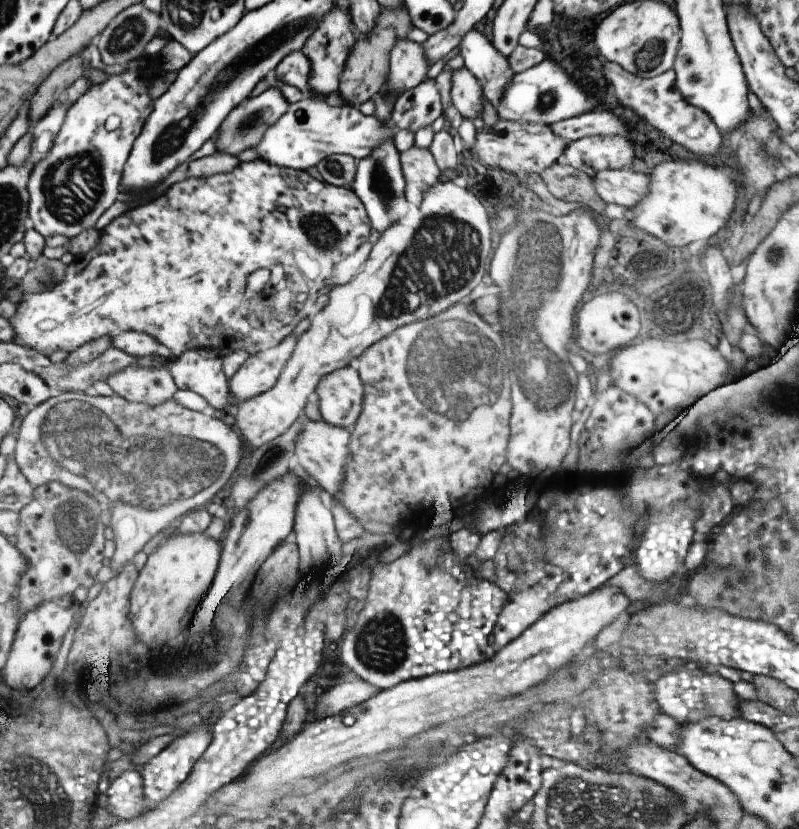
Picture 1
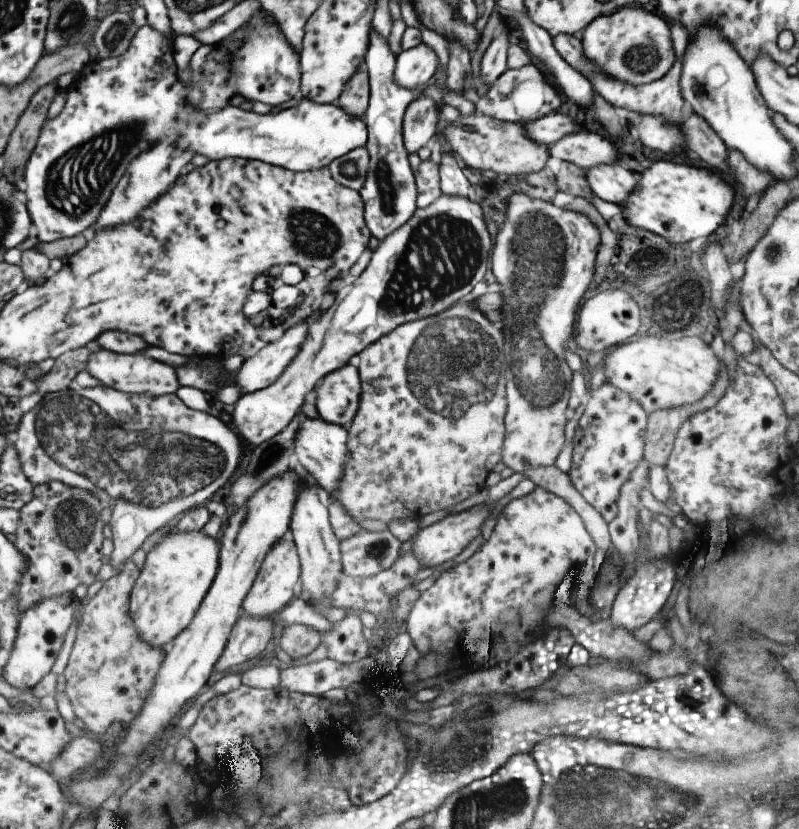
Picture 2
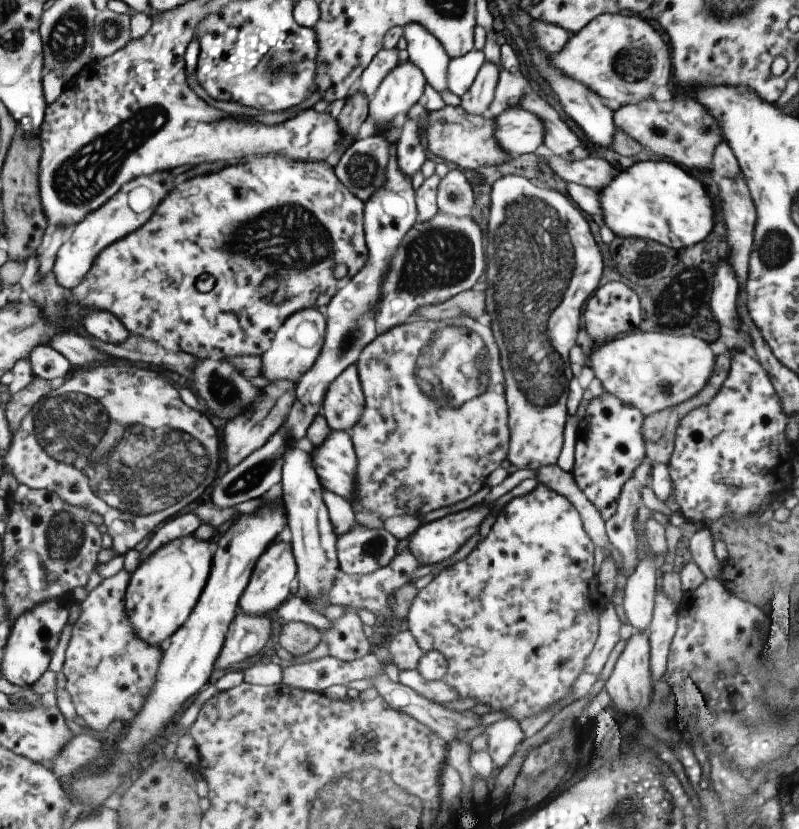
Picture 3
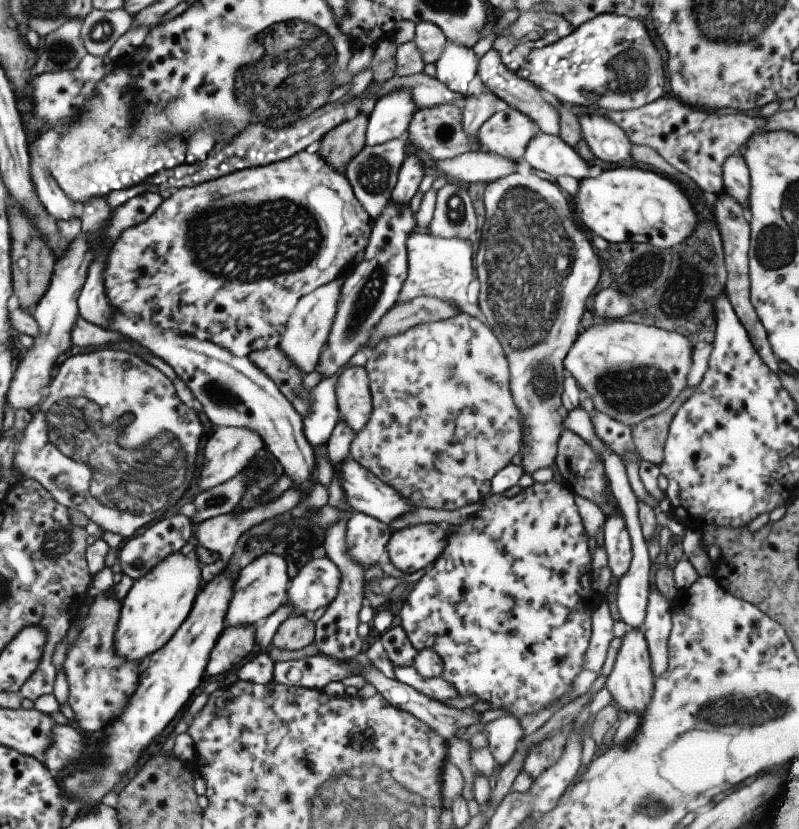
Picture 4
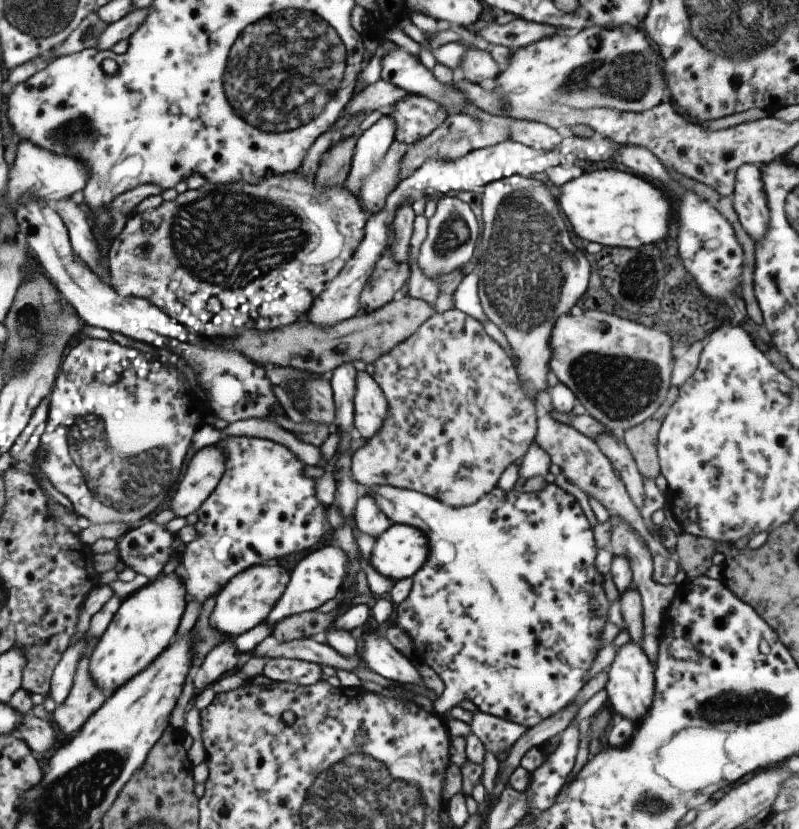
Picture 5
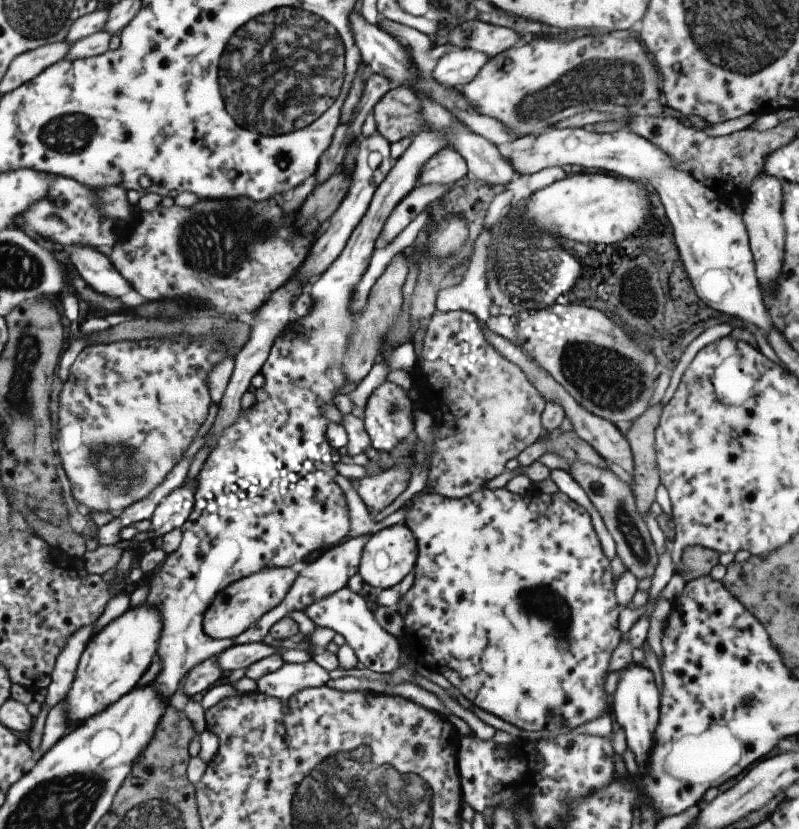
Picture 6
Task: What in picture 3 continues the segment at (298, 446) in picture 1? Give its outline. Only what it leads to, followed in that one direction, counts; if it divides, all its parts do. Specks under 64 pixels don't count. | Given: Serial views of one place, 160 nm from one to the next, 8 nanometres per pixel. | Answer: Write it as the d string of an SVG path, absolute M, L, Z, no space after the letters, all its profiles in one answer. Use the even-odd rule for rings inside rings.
M330 430L318 447L313 447L310 463L319 484L347 502L354 499L356 456L346 431Z

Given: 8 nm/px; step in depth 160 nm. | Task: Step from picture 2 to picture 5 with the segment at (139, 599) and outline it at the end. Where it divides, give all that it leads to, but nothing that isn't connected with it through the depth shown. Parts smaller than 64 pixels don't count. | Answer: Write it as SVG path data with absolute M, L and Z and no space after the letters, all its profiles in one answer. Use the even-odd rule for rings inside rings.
M159 573L122 599L90 656L88 671L100 691L105 694L115 692L167 648L177 632L186 605L185 594L184 584L175 573Z

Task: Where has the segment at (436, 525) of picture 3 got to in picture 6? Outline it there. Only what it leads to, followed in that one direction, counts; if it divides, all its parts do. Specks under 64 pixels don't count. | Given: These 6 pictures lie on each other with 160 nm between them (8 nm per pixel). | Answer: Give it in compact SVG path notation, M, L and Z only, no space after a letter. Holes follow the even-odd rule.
M404 525L389 526L366 540L360 555L357 574L363 583L373 588L380 588L381 591L396 588L399 582L413 570L416 559L417 546L413 534Z

